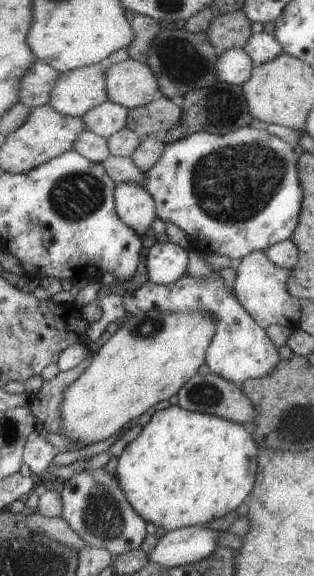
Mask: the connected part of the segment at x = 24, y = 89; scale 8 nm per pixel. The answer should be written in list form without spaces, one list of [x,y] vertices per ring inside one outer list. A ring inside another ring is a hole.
[[[38,60],[33,66],[28,75],[25,76],[25,80],[21,84],[21,102],[27,107],[34,110],[36,107],[49,105],[53,102],[53,92],[59,83],[59,79],[62,74],[57,68],[54,68],[53,64],[46,61]]]

